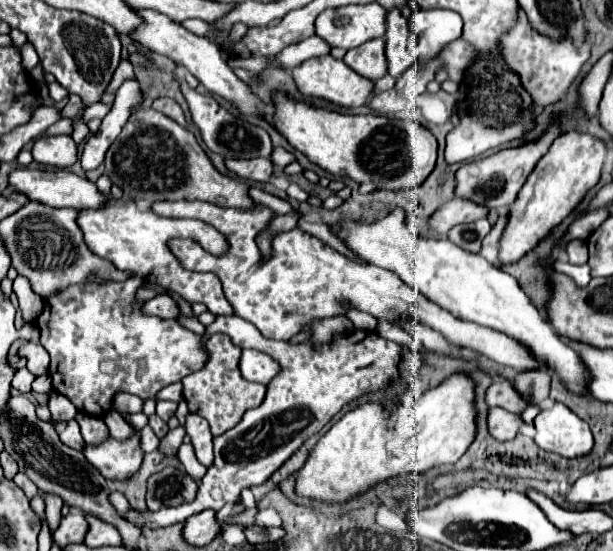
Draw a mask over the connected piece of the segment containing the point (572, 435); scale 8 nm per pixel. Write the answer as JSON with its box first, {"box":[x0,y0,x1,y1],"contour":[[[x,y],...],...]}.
{"box":[536,403,594,459],"contour":[[[554,403],[548,409],[542,409],[536,419],[536,445],[544,451],[576,459],[592,451],[594,437],[590,425],[572,413],[564,403]]]}

